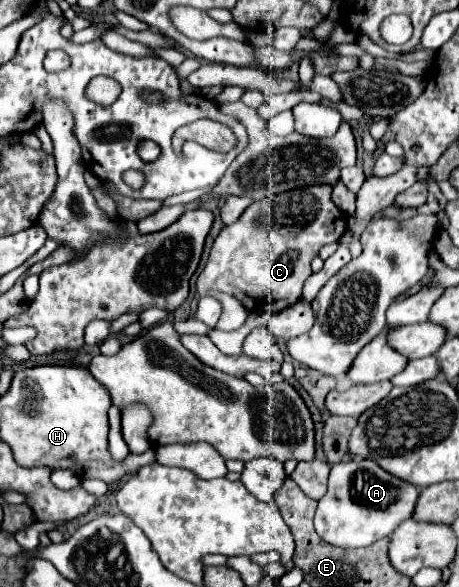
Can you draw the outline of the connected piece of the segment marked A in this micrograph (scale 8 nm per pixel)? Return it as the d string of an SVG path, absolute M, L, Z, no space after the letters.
M354 457L350 461L336 463L330 471L328 491L318 501L314 515L316 533L326 543L342 549L368 547L378 539L390 537L402 521L412 517L420 491L420 487L412 487L412 483L404 483L402 479L388 475L388 471L370 459Z

